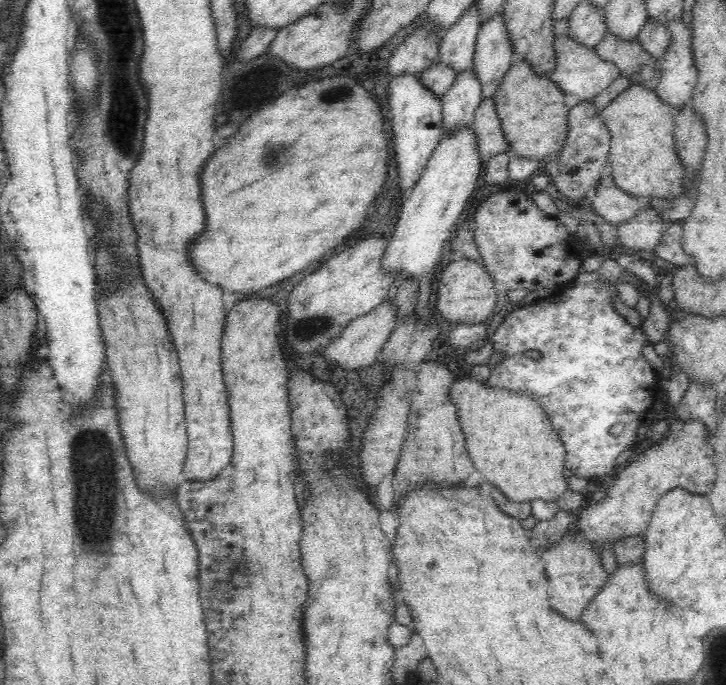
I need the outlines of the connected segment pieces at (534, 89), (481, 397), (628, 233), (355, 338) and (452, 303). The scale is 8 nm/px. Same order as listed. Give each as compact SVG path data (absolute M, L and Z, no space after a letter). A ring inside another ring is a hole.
M515 58L492 97L513 156L542 159L564 147L569 108L564 105L564 92L548 74L538 75L528 61Z
M469 376L458 378L452 384L449 398L456 404L456 413L460 415L466 450L470 452L468 456L472 458L474 466L486 476L486 480L500 489L508 499L514 502L532 502L534 499L557 501L566 492L564 445L533 394L497 390L486 385L486 382L479 382Z
M652 205L642 207L632 218L617 226L618 240L634 251L651 251L660 242L660 237L668 225Z
M384 301L368 314L349 321L346 328L340 331L340 334L334 339L334 342L323 349L323 354L327 360L335 361L341 365L344 371L364 370L376 363L376 355L381 352L398 323L398 307L394 305L393 301Z
M461 257L449 263L440 273L436 288L436 308L442 315L440 320L448 320L450 324L489 322L492 317L498 292L501 289L488 274L481 261Z

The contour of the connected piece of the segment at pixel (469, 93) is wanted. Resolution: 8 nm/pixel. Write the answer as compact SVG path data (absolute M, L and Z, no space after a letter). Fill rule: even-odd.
M474 67L459 72L450 90L442 97L442 132L469 125L475 117L475 110L480 102L482 102L482 89Z

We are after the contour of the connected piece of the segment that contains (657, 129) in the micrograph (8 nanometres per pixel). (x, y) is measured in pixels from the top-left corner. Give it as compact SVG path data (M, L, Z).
M641 84L630 85L602 110L602 121L611 137L612 176L620 190L637 197L662 199L673 199L682 193L682 184L688 177L674 148L673 115L670 105L658 98L654 89Z

